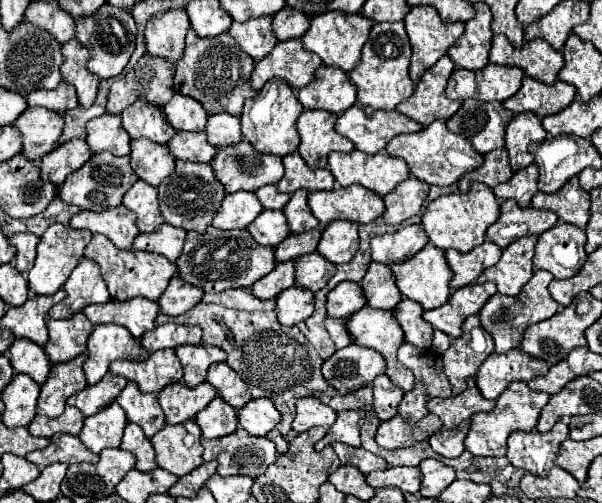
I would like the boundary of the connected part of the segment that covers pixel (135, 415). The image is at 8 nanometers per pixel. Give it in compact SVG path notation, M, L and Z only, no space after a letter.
M128 383L118 395L116 403L126 411L130 423L136 423L142 427L148 439L166 425L164 413L156 401L156 395L140 393L136 383Z

